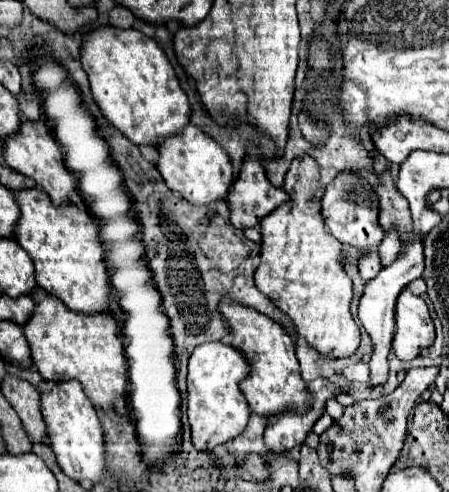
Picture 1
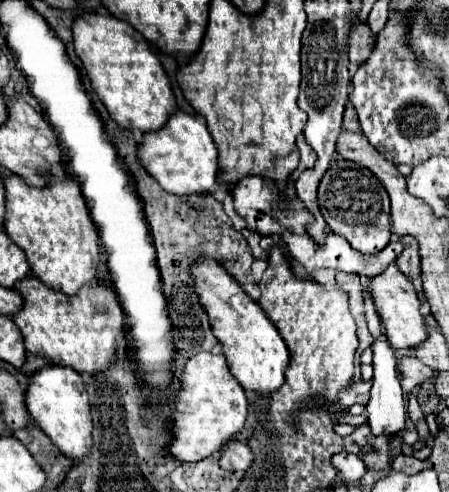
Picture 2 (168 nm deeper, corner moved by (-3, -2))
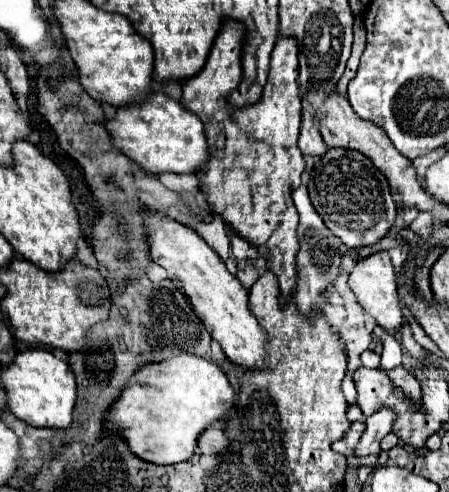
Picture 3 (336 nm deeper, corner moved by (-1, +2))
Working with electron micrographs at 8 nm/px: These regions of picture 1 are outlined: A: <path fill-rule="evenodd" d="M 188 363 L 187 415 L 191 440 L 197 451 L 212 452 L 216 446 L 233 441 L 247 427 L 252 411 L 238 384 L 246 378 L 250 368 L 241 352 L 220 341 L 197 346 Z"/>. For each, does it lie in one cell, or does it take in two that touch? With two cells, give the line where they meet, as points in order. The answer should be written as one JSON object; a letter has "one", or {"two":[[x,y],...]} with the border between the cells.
{"A":"one"}

